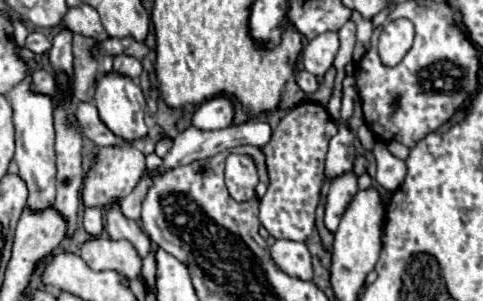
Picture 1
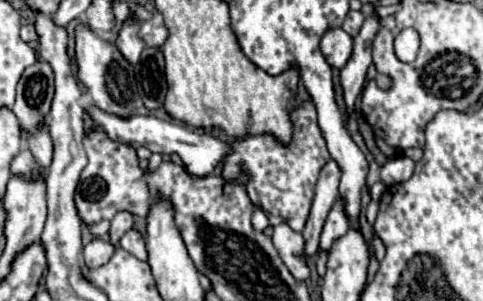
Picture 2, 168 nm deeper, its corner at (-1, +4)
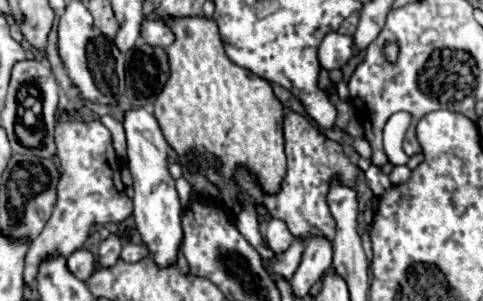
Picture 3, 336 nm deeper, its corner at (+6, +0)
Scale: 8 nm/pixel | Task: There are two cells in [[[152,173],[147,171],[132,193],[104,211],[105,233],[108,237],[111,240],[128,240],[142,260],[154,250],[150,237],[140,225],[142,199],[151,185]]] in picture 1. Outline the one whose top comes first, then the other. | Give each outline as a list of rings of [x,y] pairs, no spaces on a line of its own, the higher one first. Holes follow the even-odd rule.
[[[147,171],[147,174],[139,181],[138,186],[134,187],[134,191],[125,196],[123,201],[119,203],[120,211],[129,220],[141,221],[142,199],[151,185],[152,173],[152,171]]]
[[[119,203],[104,211],[105,233],[111,240],[128,240],[134,246],[140,259],[154,250],[150,237],[141,228],[140,222],[129,220],[120,211]]]

